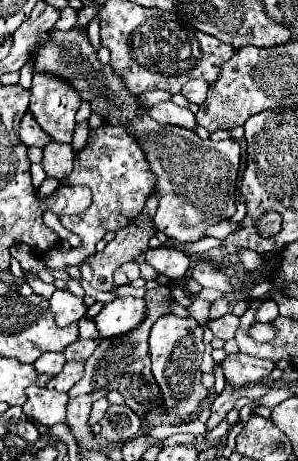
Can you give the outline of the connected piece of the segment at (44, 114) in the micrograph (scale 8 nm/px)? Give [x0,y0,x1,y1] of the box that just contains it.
[29,73,81,143]

